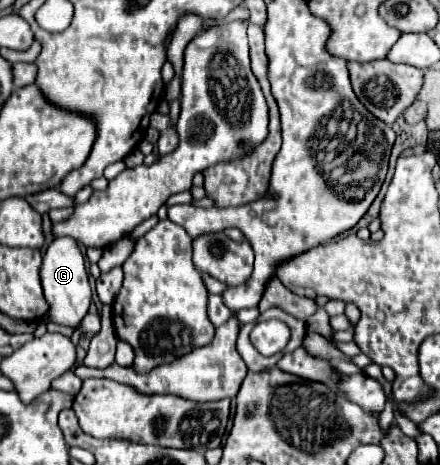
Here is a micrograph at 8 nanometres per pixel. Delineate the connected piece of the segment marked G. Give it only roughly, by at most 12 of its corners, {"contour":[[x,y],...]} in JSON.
{"contour":[[73,239],[47,247],[41,283],[47,321],[77,329],[91,303]]}

